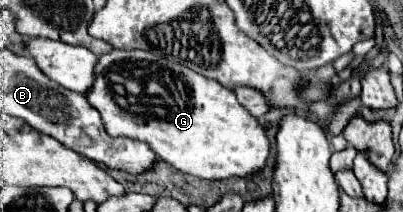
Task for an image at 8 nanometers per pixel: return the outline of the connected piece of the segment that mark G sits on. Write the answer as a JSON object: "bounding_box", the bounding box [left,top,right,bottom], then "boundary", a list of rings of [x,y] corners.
{"bounding_box":[87,50,271,180],"boundary":[[[113,50],[99,56],[99,64],[95,66],[95,84],[91,92],[87,92],[87,100],[101,112],[109,136],[127,136],[147,142],[161,160],[203,180],[249,178],[261,172],[269,158],[271,144],[265,136],[265,128],[239,104],[233,90],[151,52]]]}

